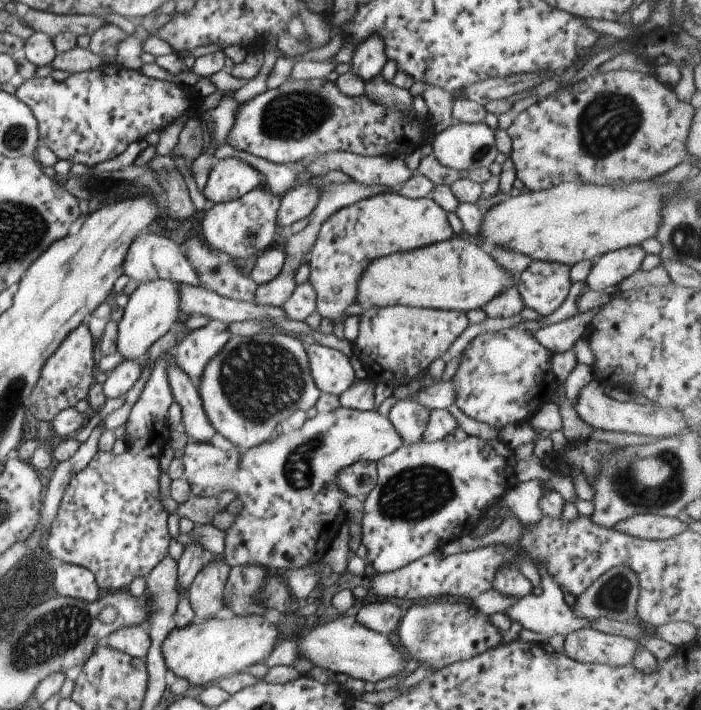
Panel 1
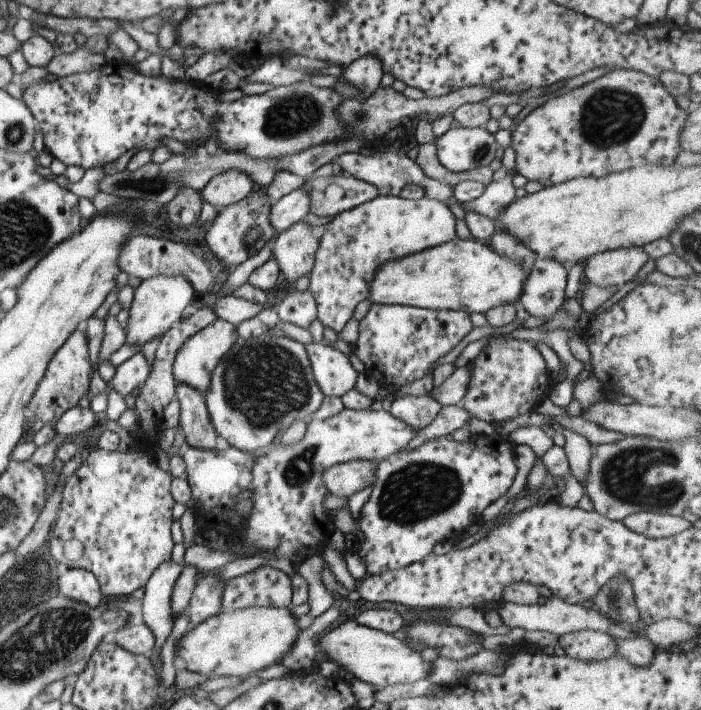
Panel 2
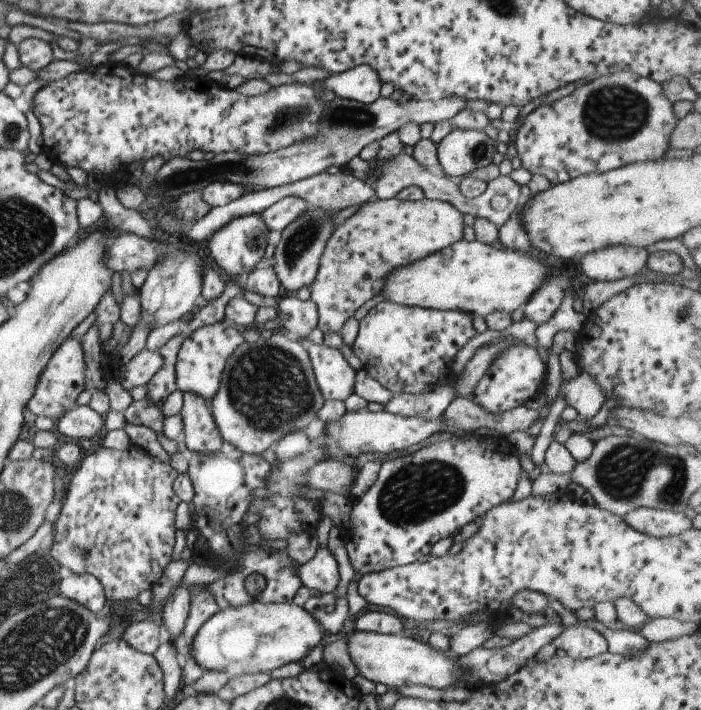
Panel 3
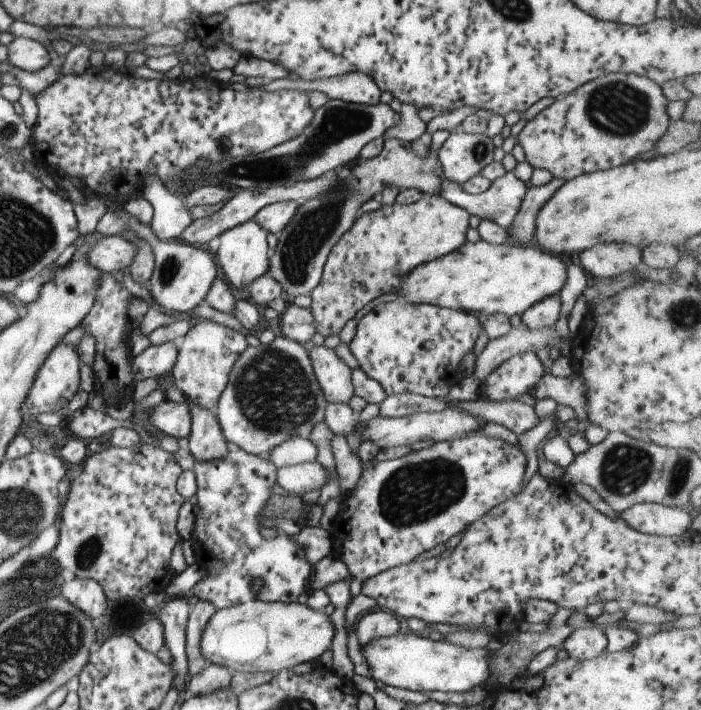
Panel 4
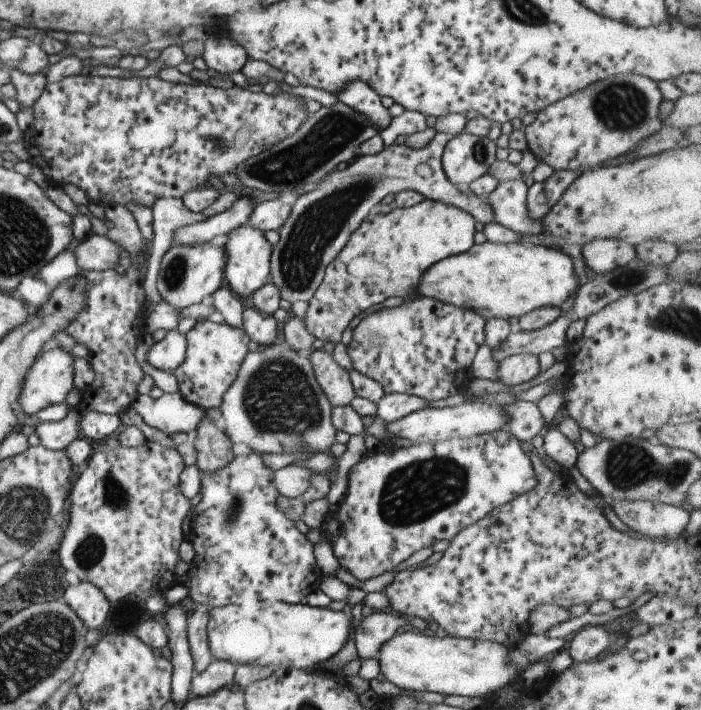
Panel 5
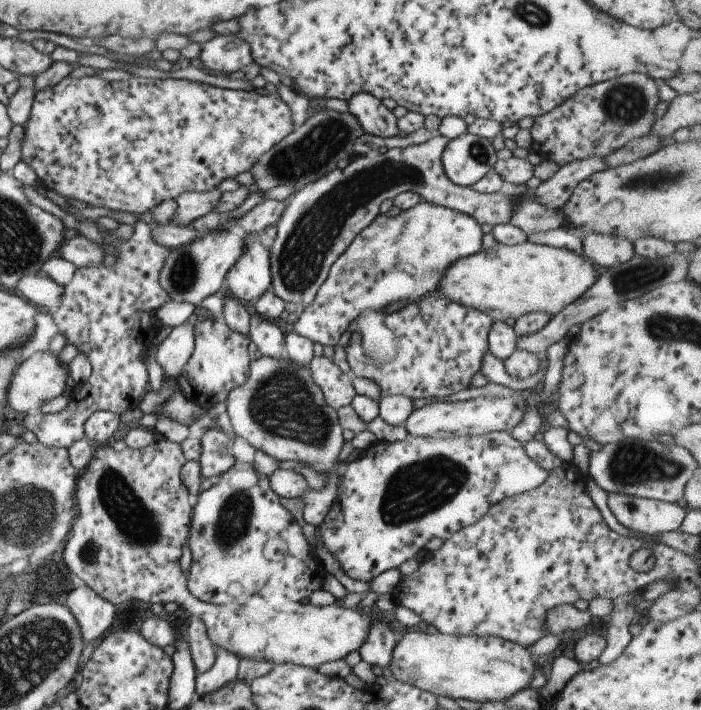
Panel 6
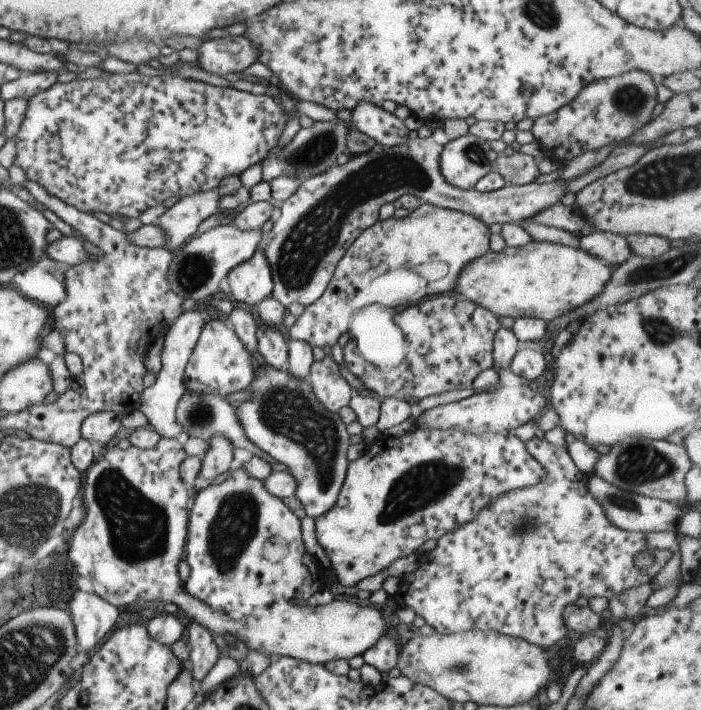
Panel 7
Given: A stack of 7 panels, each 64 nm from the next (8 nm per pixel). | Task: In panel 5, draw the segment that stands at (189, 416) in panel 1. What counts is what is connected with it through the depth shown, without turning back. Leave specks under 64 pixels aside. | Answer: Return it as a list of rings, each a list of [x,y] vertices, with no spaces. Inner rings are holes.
[[[203,411],[196,426],[195,439],[192,442],[196,452],[195,467],[201,472],[213,472],[223,468],[232,458],[232,442],[226,434],[215,427],[213,421]]]

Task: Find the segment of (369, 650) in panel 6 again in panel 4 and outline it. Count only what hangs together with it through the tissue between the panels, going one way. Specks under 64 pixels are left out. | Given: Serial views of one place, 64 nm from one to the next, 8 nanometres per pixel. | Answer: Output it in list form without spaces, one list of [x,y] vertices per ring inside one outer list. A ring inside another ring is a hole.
[[[368,610],[358,617],[357,633],[359,648],[364,647],[371,639],[390,637],[403,630],[400,620],[383,610]]]

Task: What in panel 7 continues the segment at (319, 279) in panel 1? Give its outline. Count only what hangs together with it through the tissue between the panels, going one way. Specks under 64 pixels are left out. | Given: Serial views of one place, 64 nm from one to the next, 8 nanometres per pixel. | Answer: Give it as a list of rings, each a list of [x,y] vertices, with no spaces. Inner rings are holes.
[[[425,202],[405,217],[377,219],[338,260],[321,296],[304,307],[284,333],[287,339],[302,340],[312,348],[331,347],[348,330],[348,323],[360,308],[378,304],[393,309],[425,296],[448,293],[458,272],[489,250],[489,235],[487,225],[474,216]]]

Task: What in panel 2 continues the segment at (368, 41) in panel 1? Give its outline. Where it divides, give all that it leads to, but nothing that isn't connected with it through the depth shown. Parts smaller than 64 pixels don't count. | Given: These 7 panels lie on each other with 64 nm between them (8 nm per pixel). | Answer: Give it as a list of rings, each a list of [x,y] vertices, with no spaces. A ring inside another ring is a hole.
[[[365,53],[352,60],[341,76],[355,88],[359,88],[366,99],[380,84],[382,64],[377,56]]]

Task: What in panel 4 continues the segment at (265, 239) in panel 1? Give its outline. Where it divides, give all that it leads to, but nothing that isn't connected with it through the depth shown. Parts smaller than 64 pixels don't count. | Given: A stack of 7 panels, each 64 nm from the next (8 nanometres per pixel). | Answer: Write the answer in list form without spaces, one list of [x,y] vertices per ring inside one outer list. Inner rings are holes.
[[[253,218],[225,230],[218,236],[219,246],[214,252],[215,260],[221,266],[225,278],[235,288],[240,288],[242,292],[247,291],[251,281],[258,279],[258,276],[267,272],[267,260],[270,252],[265,241],[266,234]]]

